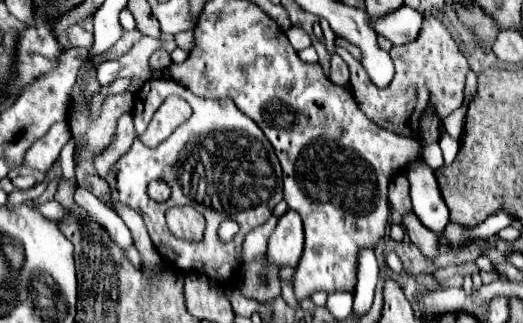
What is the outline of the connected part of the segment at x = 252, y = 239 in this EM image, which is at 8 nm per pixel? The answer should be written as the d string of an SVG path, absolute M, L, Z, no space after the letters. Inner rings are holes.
M272 215L266 223L262 223L256 229L252 229L250 233L246 233L246 239L242 243L242 259L240 259L242 265L254 261L256 257L266 255L266 241L268 241L272 229L276 227L276 223L278 223L278 217Z

